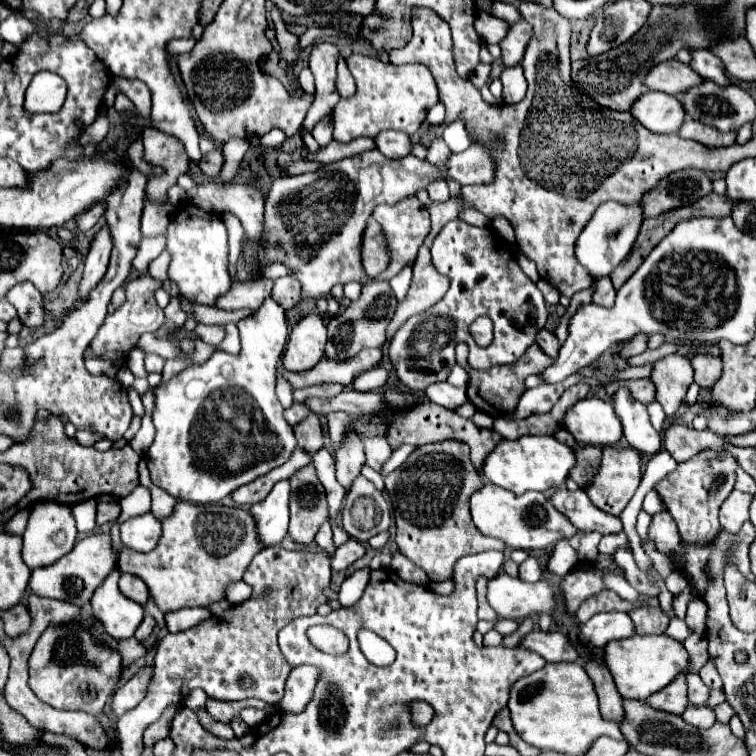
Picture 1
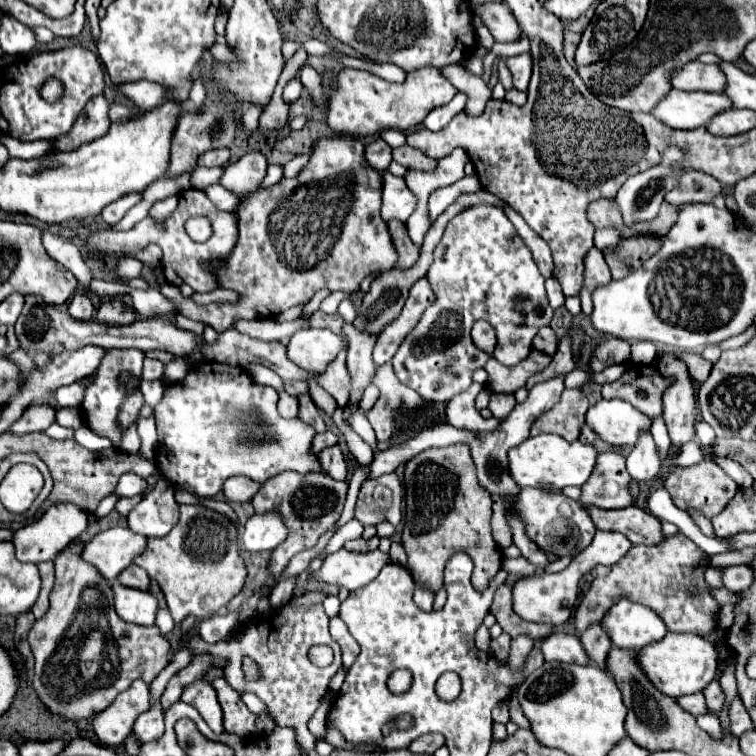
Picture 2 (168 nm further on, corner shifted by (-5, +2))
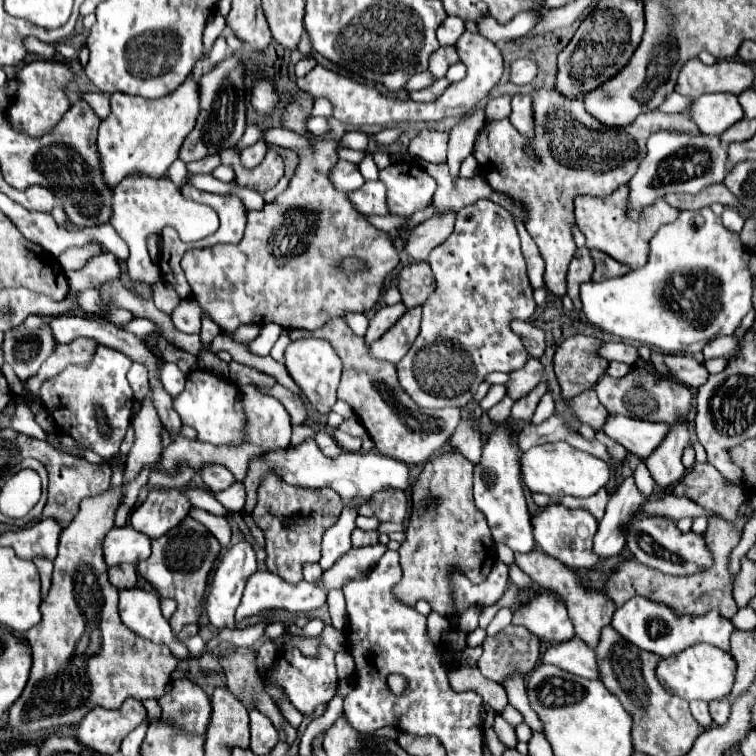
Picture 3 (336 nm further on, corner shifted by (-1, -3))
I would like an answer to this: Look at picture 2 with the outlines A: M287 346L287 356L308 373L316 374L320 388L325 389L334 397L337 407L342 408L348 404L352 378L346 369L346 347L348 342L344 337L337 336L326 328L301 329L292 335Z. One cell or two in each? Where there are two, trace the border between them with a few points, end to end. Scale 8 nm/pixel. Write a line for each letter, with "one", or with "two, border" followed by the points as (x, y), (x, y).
A: two, border (345, 348), (337, 354), (324, 372), (317, 376)

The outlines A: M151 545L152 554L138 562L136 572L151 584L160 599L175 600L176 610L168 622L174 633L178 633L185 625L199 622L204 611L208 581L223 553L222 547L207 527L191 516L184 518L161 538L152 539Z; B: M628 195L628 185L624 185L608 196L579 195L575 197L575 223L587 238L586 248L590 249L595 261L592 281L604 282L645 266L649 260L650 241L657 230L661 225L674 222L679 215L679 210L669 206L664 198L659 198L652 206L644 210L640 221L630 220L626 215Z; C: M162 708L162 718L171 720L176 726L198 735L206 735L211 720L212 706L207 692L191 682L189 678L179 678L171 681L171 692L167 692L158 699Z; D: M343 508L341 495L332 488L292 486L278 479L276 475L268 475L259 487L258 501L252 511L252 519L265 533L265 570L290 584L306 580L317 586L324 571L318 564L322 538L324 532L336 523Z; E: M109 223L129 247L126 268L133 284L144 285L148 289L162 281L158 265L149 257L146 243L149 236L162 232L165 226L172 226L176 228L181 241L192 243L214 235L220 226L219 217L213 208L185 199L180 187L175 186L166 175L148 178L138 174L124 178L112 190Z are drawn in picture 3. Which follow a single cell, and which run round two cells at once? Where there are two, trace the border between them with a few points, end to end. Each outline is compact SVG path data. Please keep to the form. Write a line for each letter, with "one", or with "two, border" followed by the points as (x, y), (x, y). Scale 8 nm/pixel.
A: one
B: two, border (590, 249), (600, 249), (617, 260), (626, 263), (632, 269)
C: one
D: two, border (317, 562), (309, 561), (301, 567), (304, 579)
E: one

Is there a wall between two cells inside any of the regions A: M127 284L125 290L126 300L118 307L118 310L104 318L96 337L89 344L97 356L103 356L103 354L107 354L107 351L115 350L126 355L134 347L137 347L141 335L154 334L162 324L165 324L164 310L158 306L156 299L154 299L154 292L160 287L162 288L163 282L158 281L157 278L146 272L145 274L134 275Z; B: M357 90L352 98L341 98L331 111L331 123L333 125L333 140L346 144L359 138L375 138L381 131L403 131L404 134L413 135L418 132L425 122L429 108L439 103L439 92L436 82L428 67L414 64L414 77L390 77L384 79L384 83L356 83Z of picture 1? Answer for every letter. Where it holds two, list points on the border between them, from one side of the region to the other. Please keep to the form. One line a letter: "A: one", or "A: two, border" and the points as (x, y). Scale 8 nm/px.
A: one
B: one

